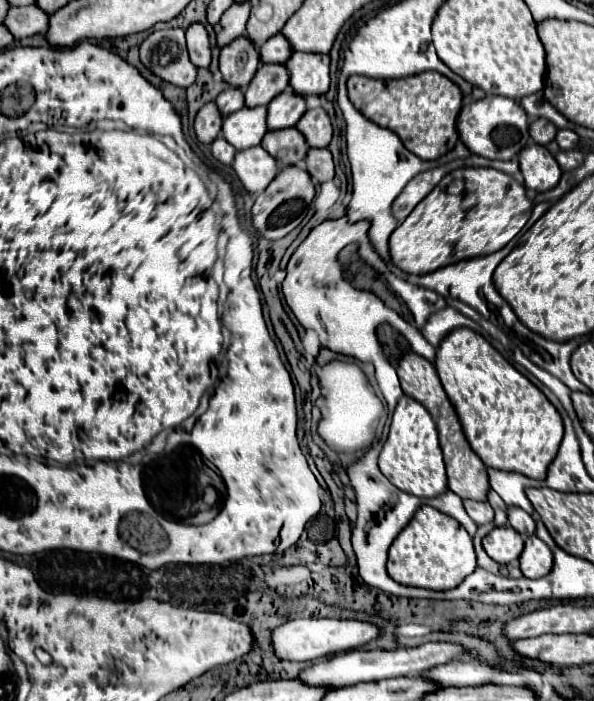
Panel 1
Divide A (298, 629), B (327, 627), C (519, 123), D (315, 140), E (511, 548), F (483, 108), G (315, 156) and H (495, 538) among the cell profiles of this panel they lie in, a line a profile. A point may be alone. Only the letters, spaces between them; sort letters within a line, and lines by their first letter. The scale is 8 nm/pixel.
A B
C F
D
E H
G

